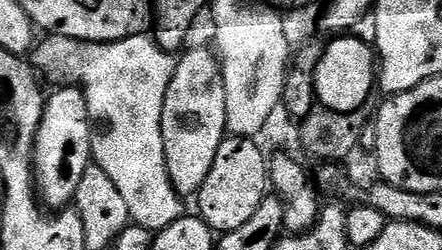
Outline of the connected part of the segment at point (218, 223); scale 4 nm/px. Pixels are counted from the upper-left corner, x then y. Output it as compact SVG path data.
M226 137L219 145L211 173L207 173L207 181L203 181L195 196L197 207L201 210L198 211L199 217L210 231L224 233L240 229L264 201L269 181L267 155L261 152L257 142L253 137Z

